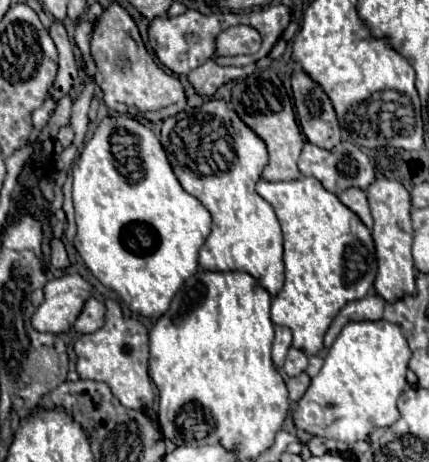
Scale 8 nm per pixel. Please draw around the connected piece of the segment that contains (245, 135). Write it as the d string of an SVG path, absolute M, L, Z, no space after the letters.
M207 101L199 109L183 111L163 121L161 145L177 175L181 187L201 201L213 217L213 229L199 253L199 267L205 271L243 271L259 281L259 285L275 297L283 287L283 235L273 207L255 193L255 183L267 165L265 143L229 109L223 101Z

